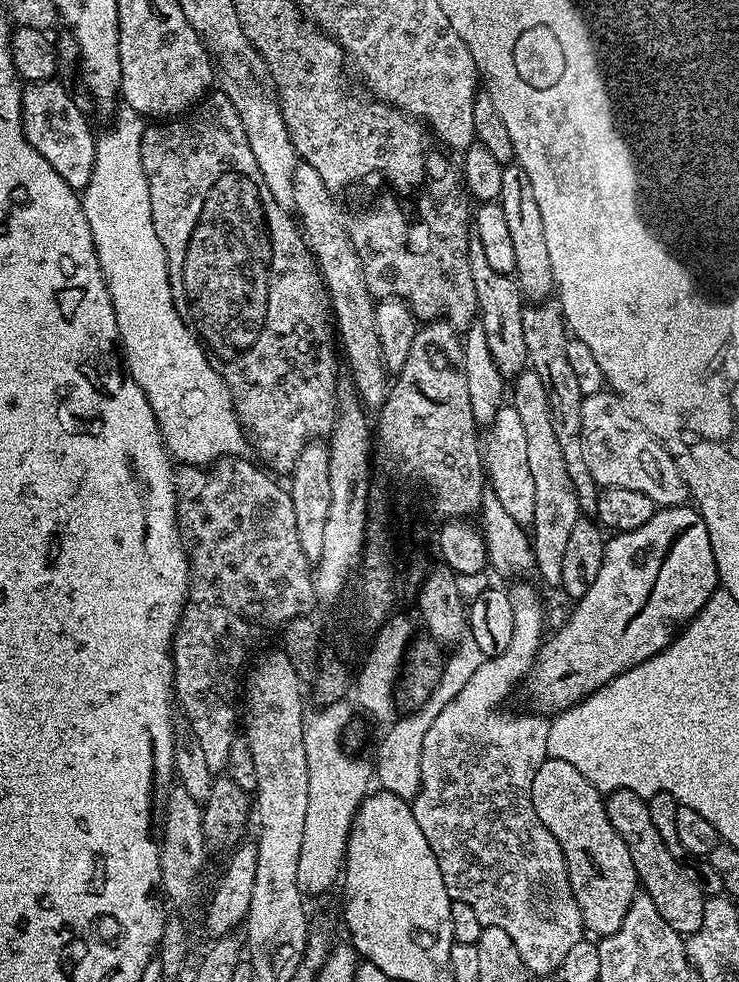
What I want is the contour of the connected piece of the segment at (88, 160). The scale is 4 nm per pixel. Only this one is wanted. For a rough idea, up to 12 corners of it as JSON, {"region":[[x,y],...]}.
{"region":[[53,78],[20,97],[30,146],[84,189],[97,137]]}

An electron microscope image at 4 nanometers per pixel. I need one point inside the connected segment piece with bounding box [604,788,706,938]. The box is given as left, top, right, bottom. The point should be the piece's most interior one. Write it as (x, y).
(660, 876)

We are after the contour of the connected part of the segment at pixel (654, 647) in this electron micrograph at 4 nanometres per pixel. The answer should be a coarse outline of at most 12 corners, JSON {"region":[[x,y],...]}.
{"region":[[661,507],[605,543],[541,643],[537,713],[654,658],[718,590],[710,530]]}

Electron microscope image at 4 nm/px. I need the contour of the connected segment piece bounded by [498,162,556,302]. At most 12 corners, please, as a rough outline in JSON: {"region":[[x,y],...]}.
{"region":[[518,163],[498,203],[514,245],[514,279],[529,301],[553,295],[542,213]]}

